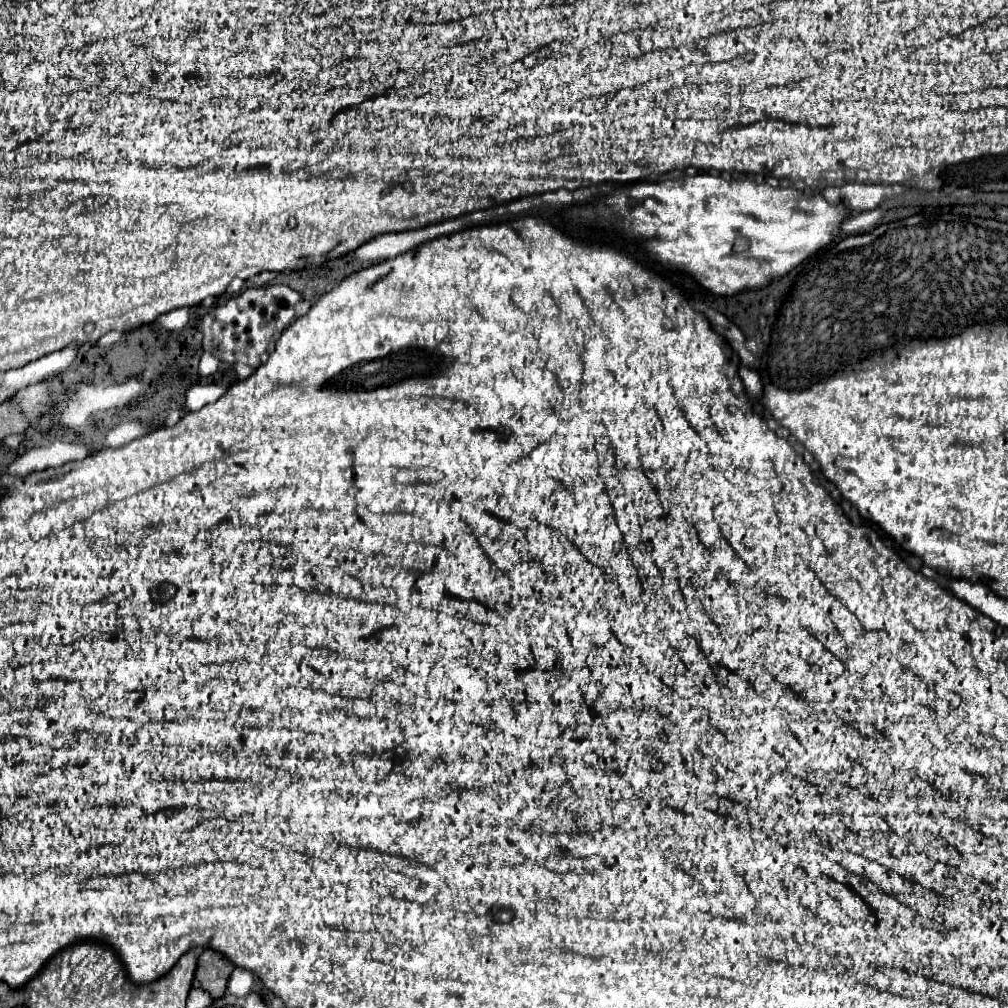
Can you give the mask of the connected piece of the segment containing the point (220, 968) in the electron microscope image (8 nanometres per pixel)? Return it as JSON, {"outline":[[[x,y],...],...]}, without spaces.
{"outline":[[[205,949],[199,955],[199,961],[197,961],[197,971],[195,971],[193,987],[199,985],[213,999],[219,999],[221,995],[225,995],[227,979],[231,975],[231,971],[233,971],[233,965],[221,953],[215,953],[213,949]]]}

